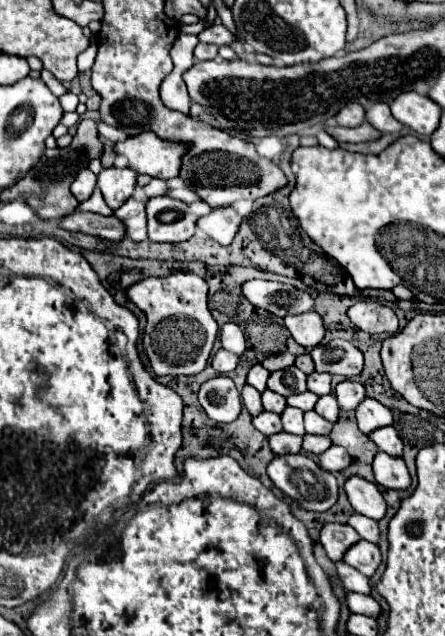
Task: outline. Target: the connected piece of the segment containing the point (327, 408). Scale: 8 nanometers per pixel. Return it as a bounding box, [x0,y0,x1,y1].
[315,395,339,423]

